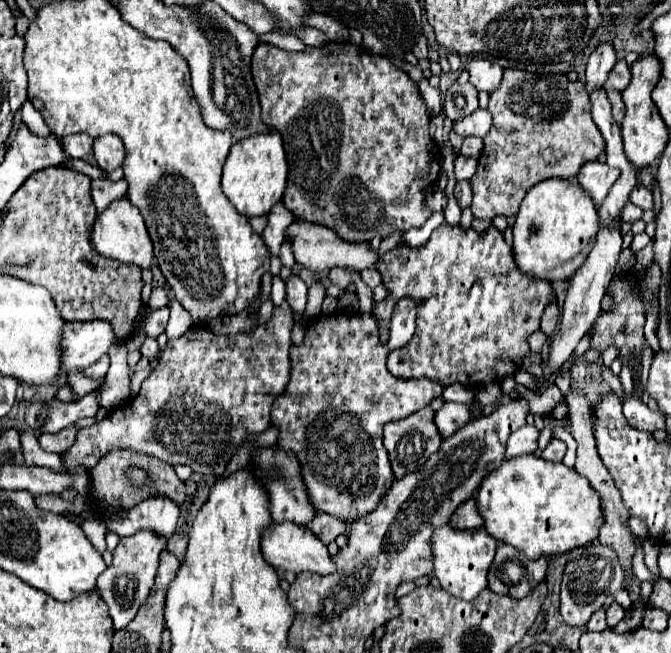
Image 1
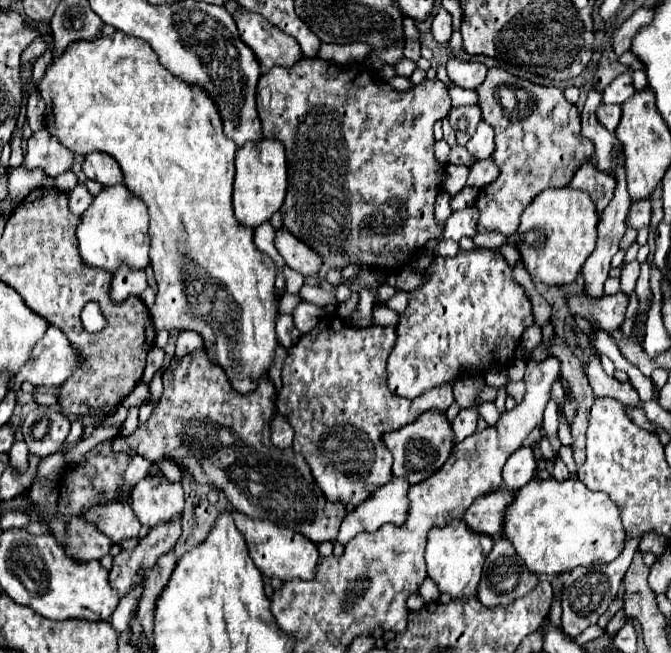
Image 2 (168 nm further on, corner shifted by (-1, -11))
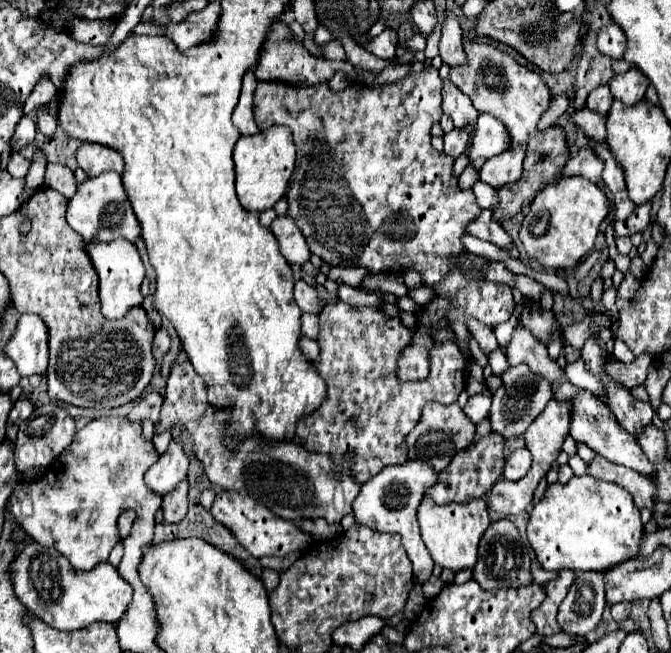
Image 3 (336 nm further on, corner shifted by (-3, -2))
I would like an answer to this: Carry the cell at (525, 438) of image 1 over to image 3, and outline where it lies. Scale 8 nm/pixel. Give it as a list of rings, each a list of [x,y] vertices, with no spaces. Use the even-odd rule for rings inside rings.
[[[518,448],[514,450],[508,460],[506,460],[506,468],[504,468],[504,478],[506,480],[520,480],[528,474],[532,464],[532,456],[528,454],[528,448]]]

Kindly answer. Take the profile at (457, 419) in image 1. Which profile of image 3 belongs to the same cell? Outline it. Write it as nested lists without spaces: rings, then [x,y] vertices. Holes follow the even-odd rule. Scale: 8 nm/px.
[[[482,392],[482,394],[470,396],[468,402],[466,402],[466,406],[464,406],[464,414],[466,414],[474,424],[478,424],[480,420],[484,420],[484,418],[488,416],[490,400],[492,400],[492,394],[490,394],[490,392]]]

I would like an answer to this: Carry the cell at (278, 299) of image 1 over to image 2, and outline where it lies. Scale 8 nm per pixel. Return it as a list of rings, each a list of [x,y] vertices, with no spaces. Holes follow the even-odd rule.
[[[304,284],[299,293],[303,301],[316,304],[320,307],[328,304],[338,304],[333,292],[326,291],[319,286],[309,286]]]

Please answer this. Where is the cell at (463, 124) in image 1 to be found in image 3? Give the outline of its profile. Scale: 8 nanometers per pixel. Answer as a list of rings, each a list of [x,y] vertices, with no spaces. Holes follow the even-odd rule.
[[[480,114],[468,156],[469,160],[476,160],[480,156],[492,158],[508,148],[510,148],[510,138],[508,138],[506,128],[500,126],[500,122],[492,118],[490,114]]]

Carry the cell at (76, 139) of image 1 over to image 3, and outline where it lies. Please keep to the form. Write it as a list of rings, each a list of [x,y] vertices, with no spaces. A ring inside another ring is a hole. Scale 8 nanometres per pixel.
[[[12,154],[10,164],[8,164],[8,174],[12,178],[24,178],[28,174],[28,168],[32,166],[32,158],[24,158],[22,154]]]

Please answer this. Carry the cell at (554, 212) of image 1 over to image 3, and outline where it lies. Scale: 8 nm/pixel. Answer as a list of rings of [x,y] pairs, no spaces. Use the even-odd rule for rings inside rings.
[[[568,176],[554,184],[548,184],[538,192],[526,214],[520,240],[528,256],[540,262],[546,270],[572,270],[578,266],[580,258],[592,252],[594,240],[600,232],[600,222],[608,214],[606,194],[588,178]]]

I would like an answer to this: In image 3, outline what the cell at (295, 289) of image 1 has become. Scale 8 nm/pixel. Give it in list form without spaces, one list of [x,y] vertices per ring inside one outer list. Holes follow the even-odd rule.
[[[302,314],[302,334],[316,340],[318,336],[318,316],[316,314]]]

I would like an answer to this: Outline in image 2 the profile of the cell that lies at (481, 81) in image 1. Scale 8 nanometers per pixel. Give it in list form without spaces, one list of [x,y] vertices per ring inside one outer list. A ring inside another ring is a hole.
[[[450,55],[450,59],[446,61],[446,71],[452,83],[460,85],[462,89],[474,89],[478,87],[478,83],[482,83],[482,79],[486,77],[486,65],[478,63],[478,61],[462,61],[454,55]]]

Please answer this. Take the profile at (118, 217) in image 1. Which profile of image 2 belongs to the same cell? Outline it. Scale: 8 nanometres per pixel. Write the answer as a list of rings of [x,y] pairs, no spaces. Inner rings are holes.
[[[122,183],[104,187],[94,197],[90,207],[80,215],[80,223],[76,227],[76,239],[78,239],[80,257],[90,267],[100,267],[112,273],[114,267],[118,267],[118,263],[130,263],[130,267],[144,269],[150,263],[148,213],[144,201],[132,195]]]

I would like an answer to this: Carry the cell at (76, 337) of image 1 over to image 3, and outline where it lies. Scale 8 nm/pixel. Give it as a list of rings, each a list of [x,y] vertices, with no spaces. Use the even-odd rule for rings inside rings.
[[[22,314],[16,334],[4,346],[4,352],[22,370],[22,376],[46,374],[50,358],[46,322],[42,322],[36,314]]]

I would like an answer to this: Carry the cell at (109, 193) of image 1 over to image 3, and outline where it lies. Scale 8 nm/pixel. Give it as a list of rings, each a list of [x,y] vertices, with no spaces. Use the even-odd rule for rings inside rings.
[[[46,164],[46,178],[44,178],[44,184],[46,186],[52,186],[56,188],[58,192],[62,192],[66,198],[72,198],[72,194],[76,192],[76,178],[74,178],[74,172],[68,168],[68,166],[62,166],[62,164]]]

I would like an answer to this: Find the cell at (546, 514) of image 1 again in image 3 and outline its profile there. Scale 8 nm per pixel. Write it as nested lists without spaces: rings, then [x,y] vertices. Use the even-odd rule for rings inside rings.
[[[584,474],[572,476],[566,484],[548,484],[544,496],[530,510],[526,536],[544,570],[604,570],[636,558],[642,540],[642,520],[640,510],[624,488]]]

